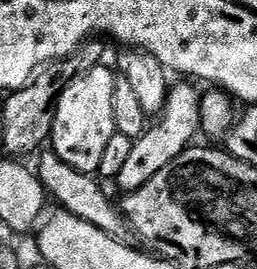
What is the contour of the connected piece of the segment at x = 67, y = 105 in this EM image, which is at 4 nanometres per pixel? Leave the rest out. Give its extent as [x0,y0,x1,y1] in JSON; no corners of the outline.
[50,64,117,175]

